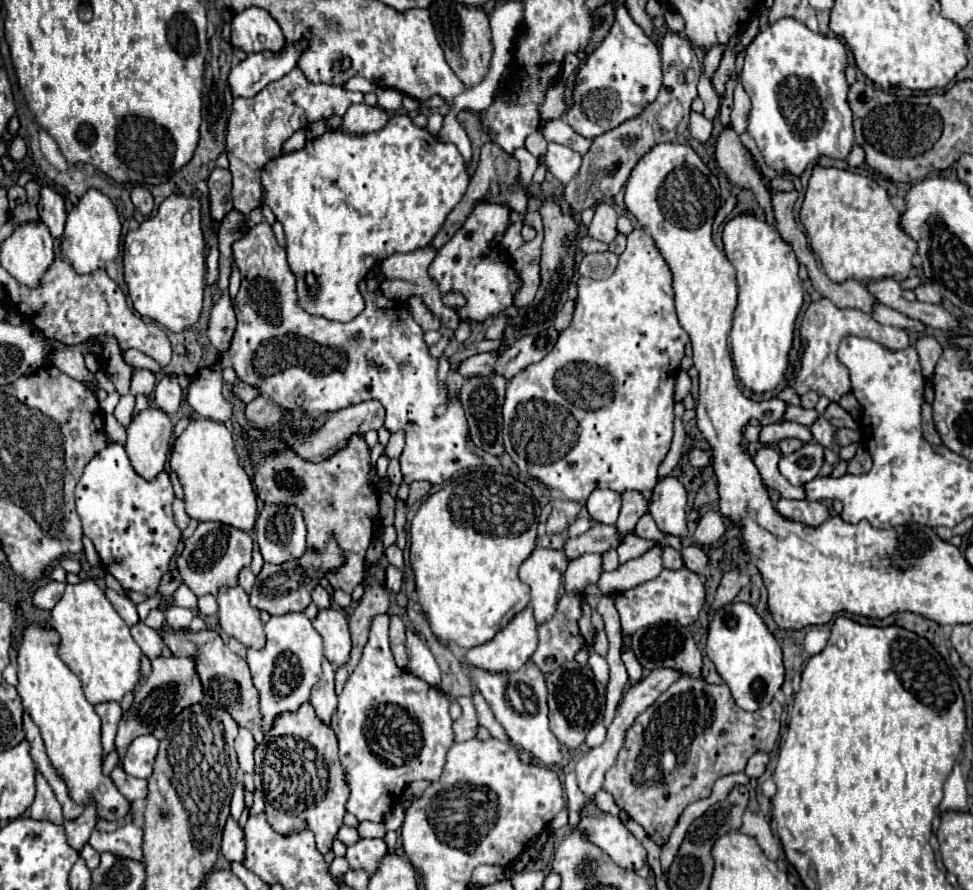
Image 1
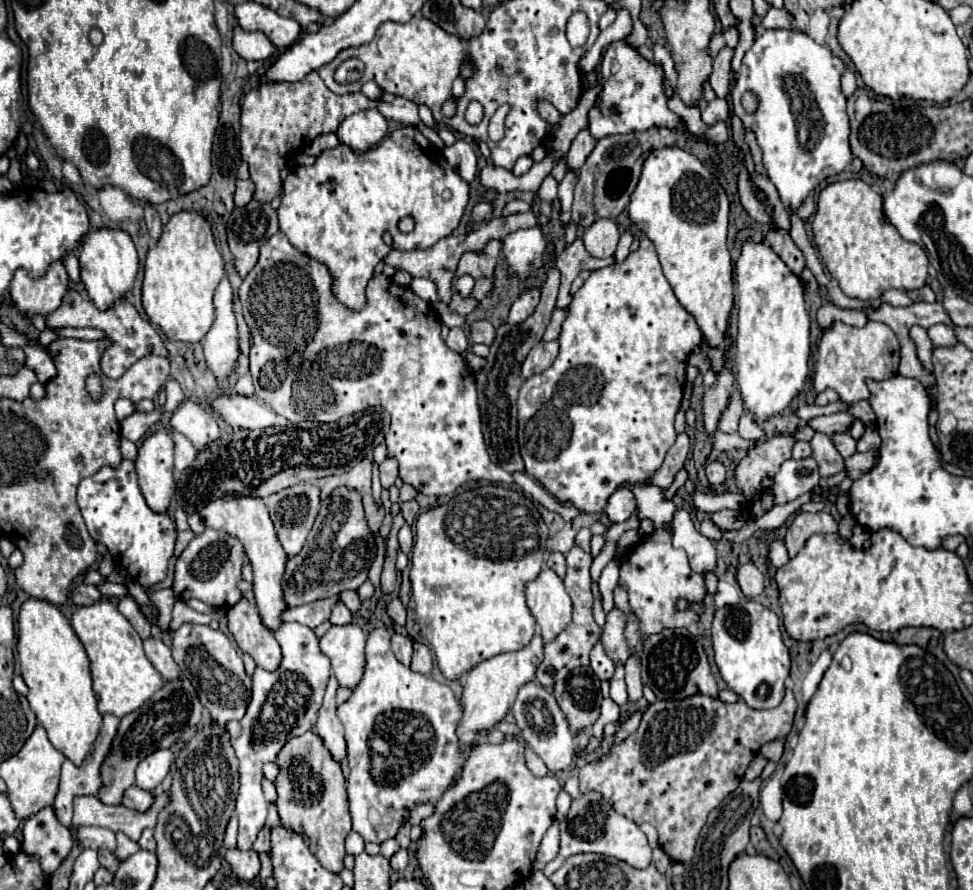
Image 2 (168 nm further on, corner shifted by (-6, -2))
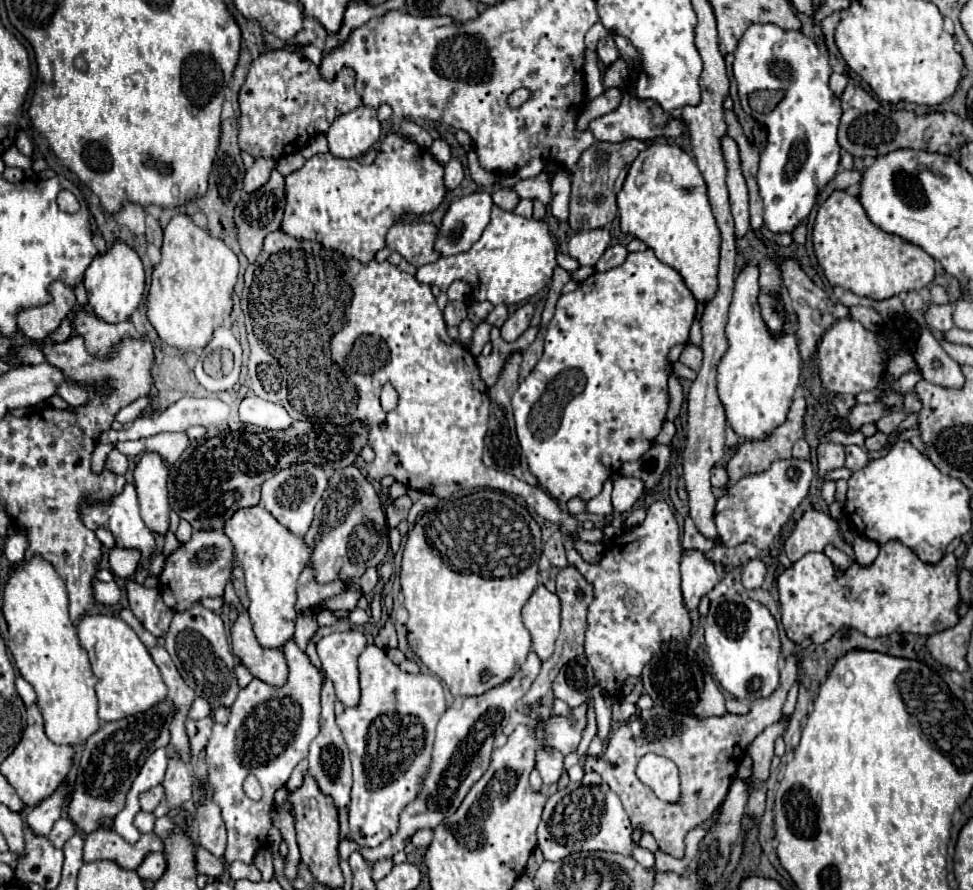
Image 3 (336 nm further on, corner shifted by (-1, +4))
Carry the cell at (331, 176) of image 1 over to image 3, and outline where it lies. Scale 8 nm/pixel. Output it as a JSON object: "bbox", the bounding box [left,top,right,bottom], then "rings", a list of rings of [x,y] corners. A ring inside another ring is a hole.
{"bbox":[280,135,444,263],"rings":[[[388,135],[372,165],[336,159],[330,153],[308,159],[300,171],[286,177],[286,209],[280,229],[292,237],[320,241],[362,263],[372,261],[386,247],[384,237],[402,213],[426,215],[444,201],[444,167],[428,151],[426,157],[422,155],[424,149],[416,143]]]}

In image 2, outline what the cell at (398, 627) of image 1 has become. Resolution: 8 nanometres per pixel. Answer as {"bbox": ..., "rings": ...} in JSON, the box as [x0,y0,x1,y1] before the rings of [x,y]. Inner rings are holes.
{"bbox":[391,633,413,666],"rings":[[[395,633],[391,637],[391,649],[395,653],[395,657],[403,663],[405,666],[410,666],[411,664],[411,655],[413,655],[413,641],[403,635],[403,633]]]}

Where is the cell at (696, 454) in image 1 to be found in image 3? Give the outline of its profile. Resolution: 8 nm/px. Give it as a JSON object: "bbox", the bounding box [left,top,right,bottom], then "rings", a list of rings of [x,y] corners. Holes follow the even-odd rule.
{"bbox":[712,465,728,489],"rings":[[[716,465],[716,469],[712,469],[712,485],[718,489],[726,489],[728,487],[728,473],[726,467]]]}

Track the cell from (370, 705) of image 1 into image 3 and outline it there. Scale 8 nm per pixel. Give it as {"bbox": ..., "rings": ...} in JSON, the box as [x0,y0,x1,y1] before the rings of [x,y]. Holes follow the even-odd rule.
{"bbox":[336,645,446,847],"rings":[[[366,645],[364,653],[358,659],[360,667],[360,705],[356,709],[344,709],[344,713],[336,719],[344,741],[350,749],[350,761],[354,771],[354,785],[352,785],[352,801],[350,801],[350,835],[358,847],[378,847],[384,839],[396,833],[396,821],[404,805],[416,797],[420,791],[420,777],[428,771],[432,761],[432,741],[434,729],[442,713],[446,711],[446,699],[442,683],[432,675],[410,675],[400,671],[394,665],[386,651],[378,649],[376,645]]]}

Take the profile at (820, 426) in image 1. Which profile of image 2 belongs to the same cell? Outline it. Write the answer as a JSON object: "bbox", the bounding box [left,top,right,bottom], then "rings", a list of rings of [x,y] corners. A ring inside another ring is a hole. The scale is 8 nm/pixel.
{"bbox":[831,433,855,457],"rings":[[[833,433],[831,441],[843,457],[849,457],[855,453],[855,439],[849,433]]]}

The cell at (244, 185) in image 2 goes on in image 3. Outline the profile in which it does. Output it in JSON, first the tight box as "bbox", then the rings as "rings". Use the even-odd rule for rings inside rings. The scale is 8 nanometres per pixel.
{"bbox":[244,157,276,193],"rings":[[[264,157],[256,159],[254,165],[246,171],[244,189],[246,189],[248,193],[260,189],[260,187],[270,179],[270,173],[272,173],[274,167],[276,167],[276,161],[274,161],[274,159],[264,159]]]}

